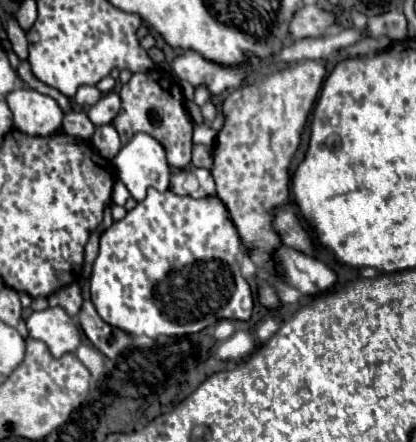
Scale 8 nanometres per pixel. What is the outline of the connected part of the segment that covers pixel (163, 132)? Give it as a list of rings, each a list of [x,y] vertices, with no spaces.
[[[153,68],[149,72],[133,74],[133,78],[123,84],[121,92],[121,114],[113,120],[113,126],[117,128],[121,142],[129,142],[137,132],[147,132],[153,138],[157,138],[165,152],[167,152],[167,162],[173,168],[185,168],[191,162],[191,136],[193,136],[193,122],[189,118],[189,112],[185,108],[183,92],[177,84],[177,80],[161,70]]]

